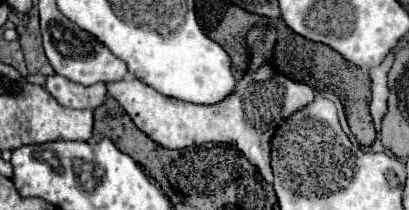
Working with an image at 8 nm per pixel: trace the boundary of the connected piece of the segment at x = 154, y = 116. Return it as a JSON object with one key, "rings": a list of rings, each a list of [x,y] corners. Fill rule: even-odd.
{"rings":[[[258,27],[250,31],[248,47],[250,47],[252,59],[250,59],[248,73],[238,81],[236,93],[214,107],[194,105],[194,103],[166,97],[138,79],[122,79],[118,83],[108,83],[108,91],[126,109],[134,125],[158,145],[166,149],[184,149],[184,147],[204,145],[204,143],[234,145],[260,171],[264,181],[272,183],[274,177],[270,167],[270,141],[276,133],[276,127],[280,127],[284,119],[288,119],[290,115],[308,107],[314,101],[312,87],[294,83],[284,75],[278,75],[278,71],[270,67],[274,39],[276,39],[274,27],[272,29]]]}

